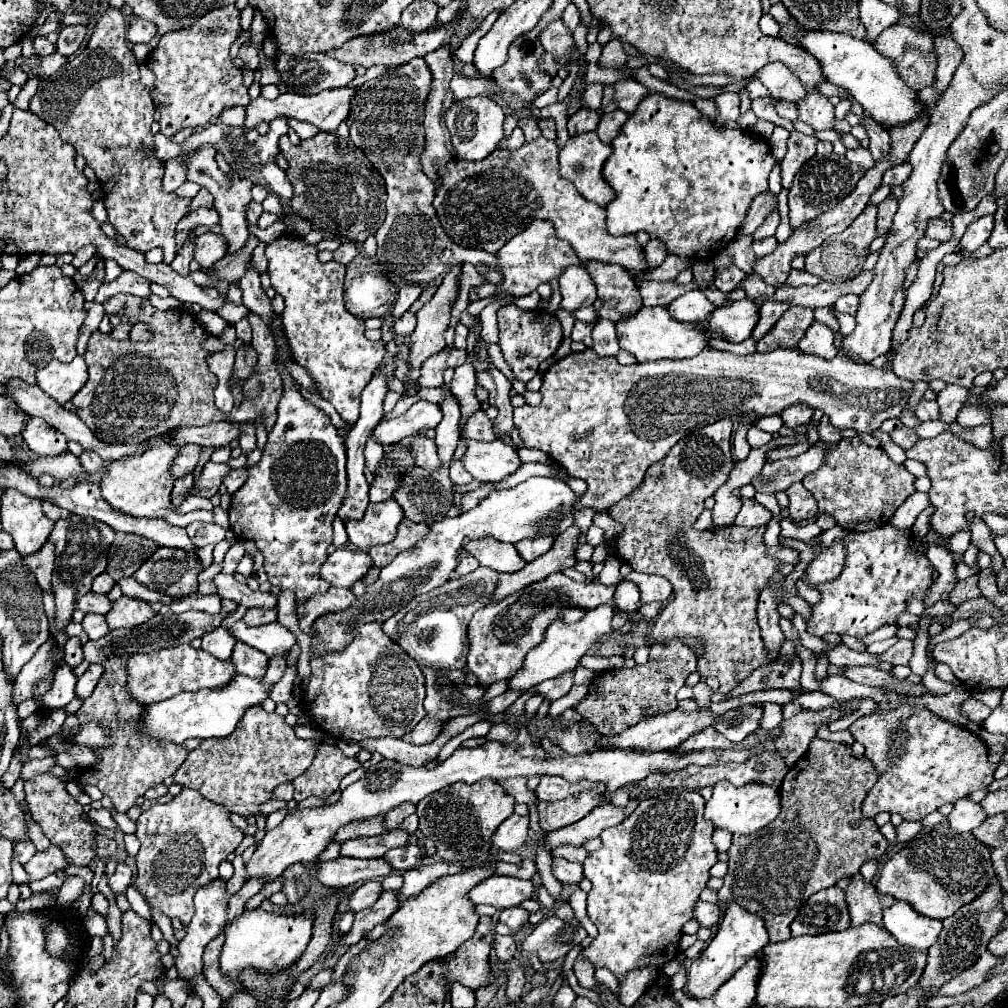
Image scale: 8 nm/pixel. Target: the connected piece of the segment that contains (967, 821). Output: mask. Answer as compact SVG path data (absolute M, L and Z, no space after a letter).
M963 797L963 799L955 801L955 807L953 807L951 815L949 815L949 823L951 823L951 827L955 831L967 833L967 831L979 827L985 821L985 817L987 815L983 813L983 807L979 803Z

